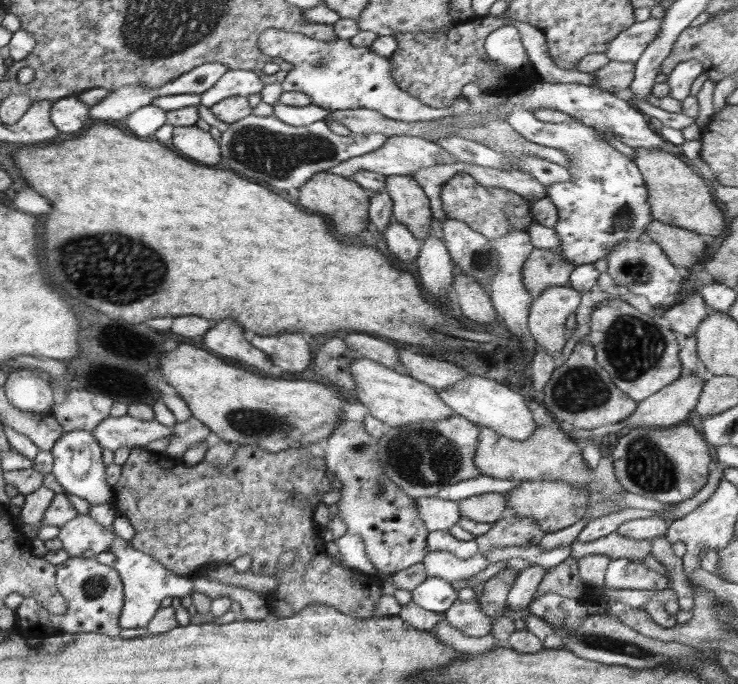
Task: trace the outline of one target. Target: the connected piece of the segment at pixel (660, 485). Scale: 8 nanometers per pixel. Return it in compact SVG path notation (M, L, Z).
M682 423L671 427L628 428L618 438L612 458L616 478L625 490L671 505L692 498L706 484L711 452L703 434L693 425Z

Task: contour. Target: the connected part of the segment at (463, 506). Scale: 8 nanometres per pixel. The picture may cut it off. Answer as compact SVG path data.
M486 493L462 499L459 503L460 518L473 522L494 524L507 508L505 494Z

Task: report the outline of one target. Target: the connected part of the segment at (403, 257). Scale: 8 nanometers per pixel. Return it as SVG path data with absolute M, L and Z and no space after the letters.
M392 220L388 223L388 227L386 227L383 234L394 258L398 258L400 262L408 262L408 260L413 262L416 259L423 241L414 237L414 234L410 232L410 229L406 228L406 225Z

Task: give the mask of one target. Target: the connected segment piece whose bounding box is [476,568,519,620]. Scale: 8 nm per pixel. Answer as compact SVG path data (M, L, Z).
M502 568L485 582L482 595L476 601L480 610L486 616L495 620L498 616L504 614L506 608L508 608L507 597L512 593L514 581L518 574L514 570L504 570Z

